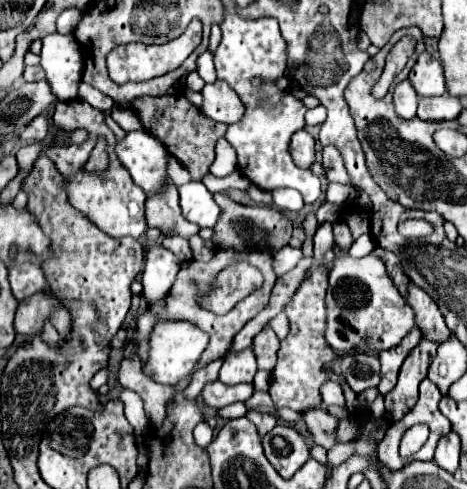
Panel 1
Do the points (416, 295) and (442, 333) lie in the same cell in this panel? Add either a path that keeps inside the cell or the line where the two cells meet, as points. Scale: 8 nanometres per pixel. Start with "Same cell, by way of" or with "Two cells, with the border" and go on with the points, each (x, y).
Same cell, by way of (438, 323)

